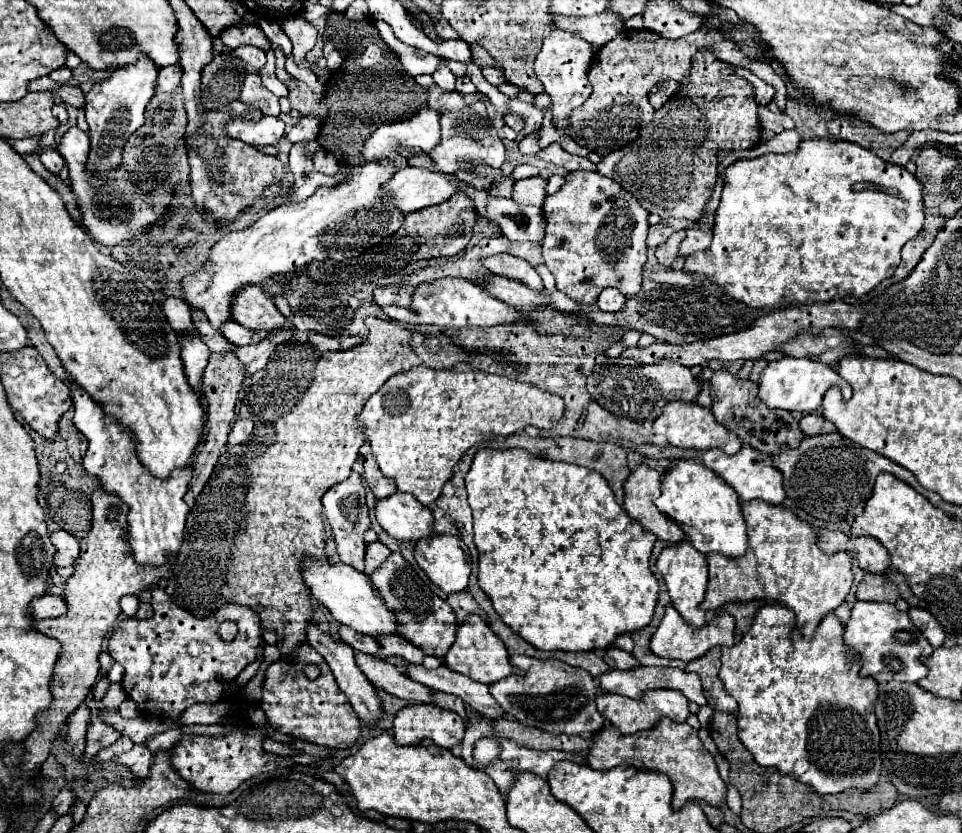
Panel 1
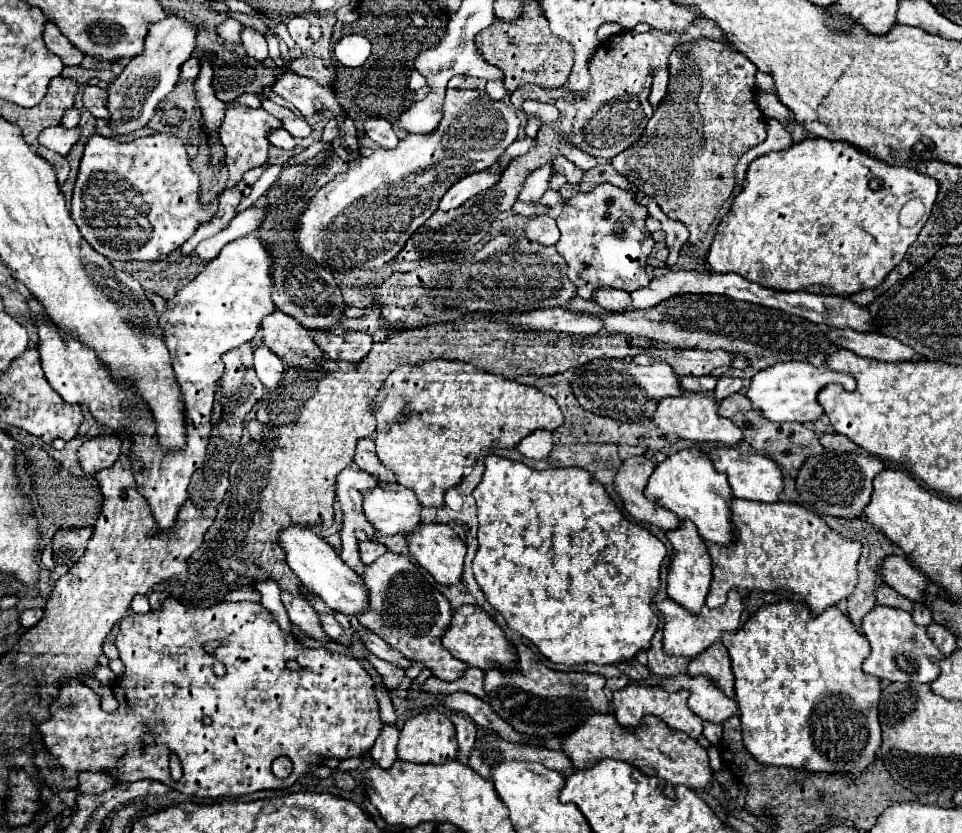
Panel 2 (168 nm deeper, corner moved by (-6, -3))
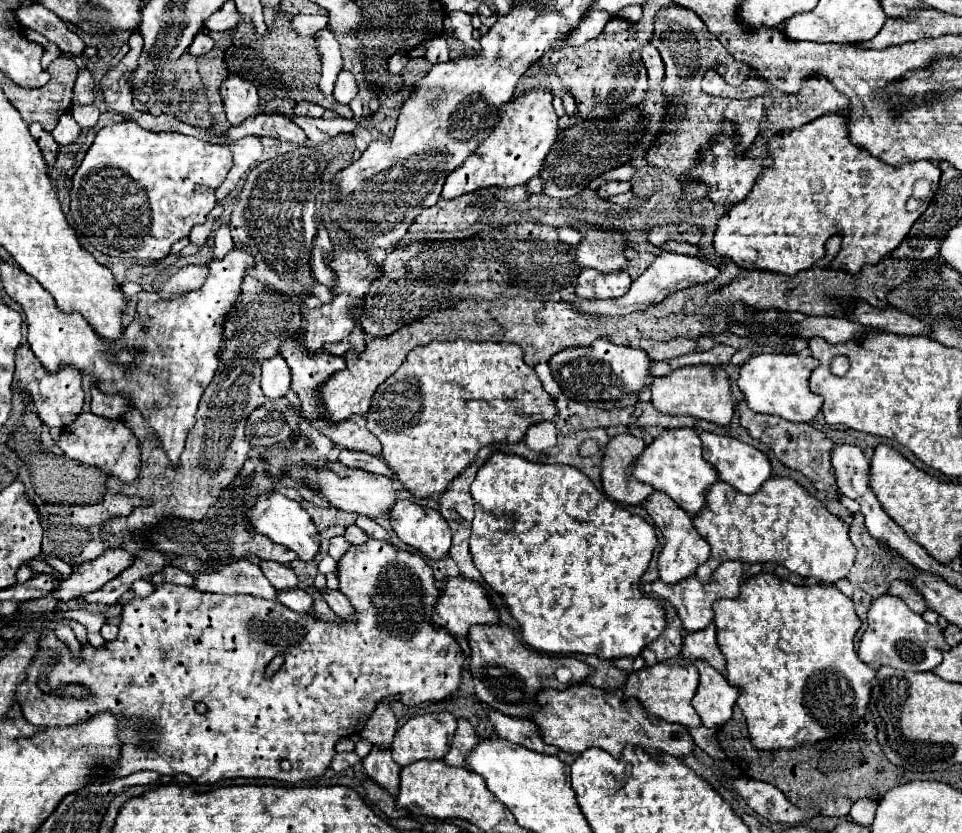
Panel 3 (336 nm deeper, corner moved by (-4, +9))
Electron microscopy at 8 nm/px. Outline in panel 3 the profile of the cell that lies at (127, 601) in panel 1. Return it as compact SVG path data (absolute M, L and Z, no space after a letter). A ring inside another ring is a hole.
M136 580L136 582L132 584L132 592L134 592L136 596L140 596L140 598L148 596L154 588L156 588L156 586L154 586L152 582L148 582L148 580Z

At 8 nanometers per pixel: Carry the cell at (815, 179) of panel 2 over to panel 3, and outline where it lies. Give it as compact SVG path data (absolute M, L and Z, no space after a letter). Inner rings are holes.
M836 112L824 114L798 130L782 130L768 140L768 146L774 158L774 166L764 168L756 178L748 198L734 204L732 210L720 218L718 230L714 234L714 248L720 256L730 258L738 266L782 272L788 276L800 270L808 270L820 258L824 258L824 244L834 234L842 236L842 248L836 254L832 266L844 268L846 272L858 272L866 264L878 264L898 248L898 244L910 232L912 224L928 208L928 204L924 204L920 210L906 210L906 200L912 194L914 182L926 178L938 186L942 174L934 162L904 164L900 168L884 164L882 160L868 154L868 150L850 142L848 116Z

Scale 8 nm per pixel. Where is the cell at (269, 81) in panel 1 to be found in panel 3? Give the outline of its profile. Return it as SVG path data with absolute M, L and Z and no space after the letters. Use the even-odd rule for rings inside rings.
M310 102L298 104L294 110L306 112L306 114L308 114L308 116L312 116L312 118L322 118L322 116L324 116L324 108L322 108L322 106L318 106L318 104L310 104Z

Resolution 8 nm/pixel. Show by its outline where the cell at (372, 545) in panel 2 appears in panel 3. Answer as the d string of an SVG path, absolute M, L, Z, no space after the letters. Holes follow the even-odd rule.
M352 524L352 526L346 528L344 538L346 538L350 544L364 544L364 542L368 540L368 536L364 536L364 532L360 532L360 528L358 528L356 524Z

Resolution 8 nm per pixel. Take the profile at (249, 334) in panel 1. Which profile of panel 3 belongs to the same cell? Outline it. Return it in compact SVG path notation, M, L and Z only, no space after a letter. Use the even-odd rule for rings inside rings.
M282 356L262 362L262 392L270 400L284 398L290 390L290 368Z

